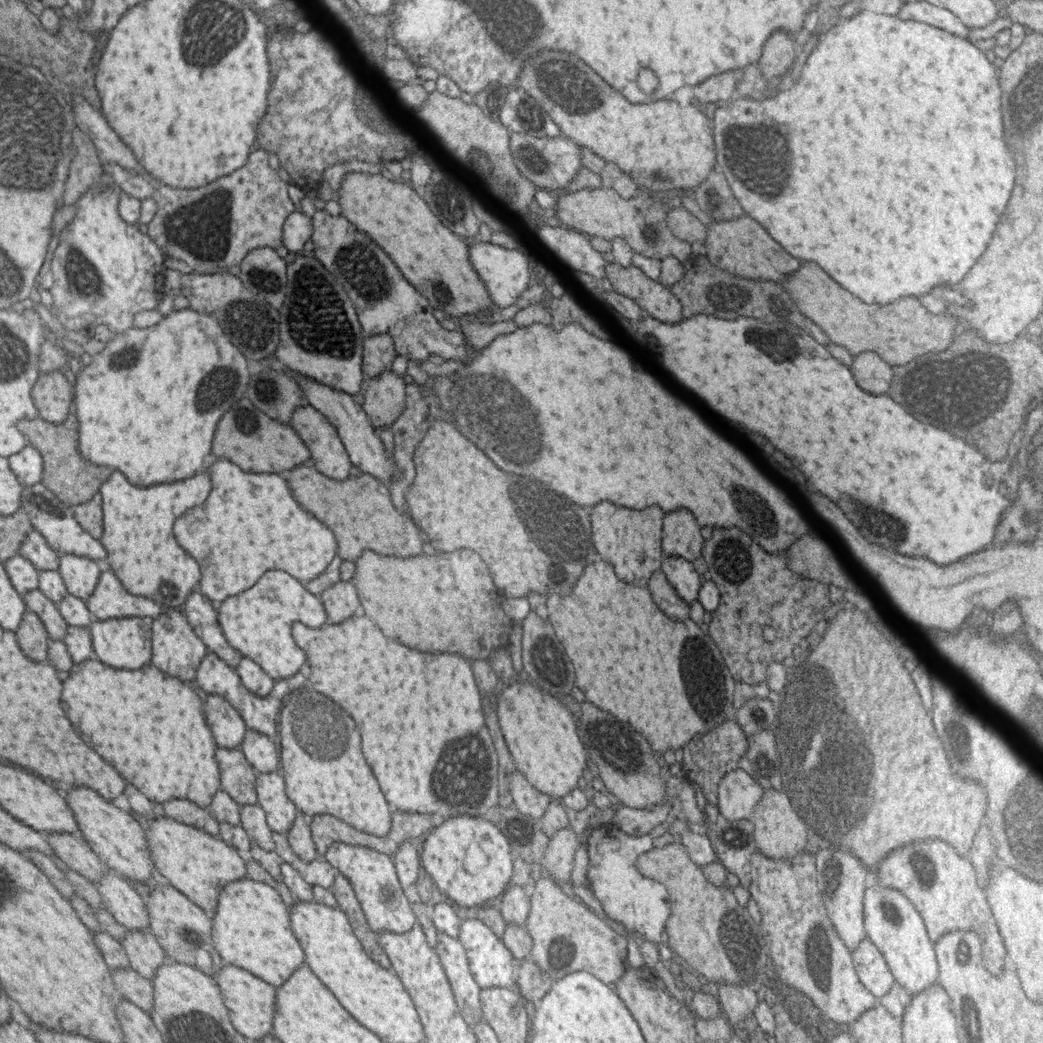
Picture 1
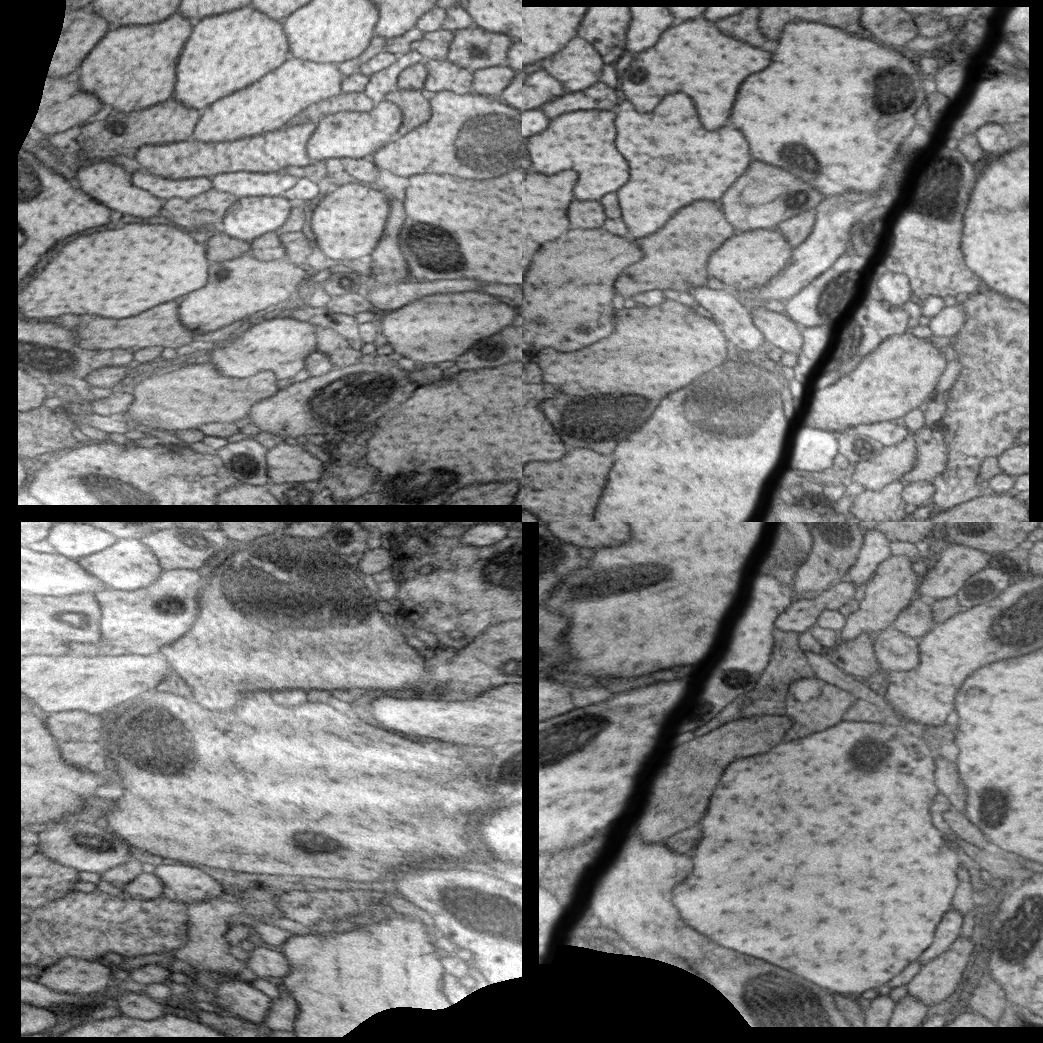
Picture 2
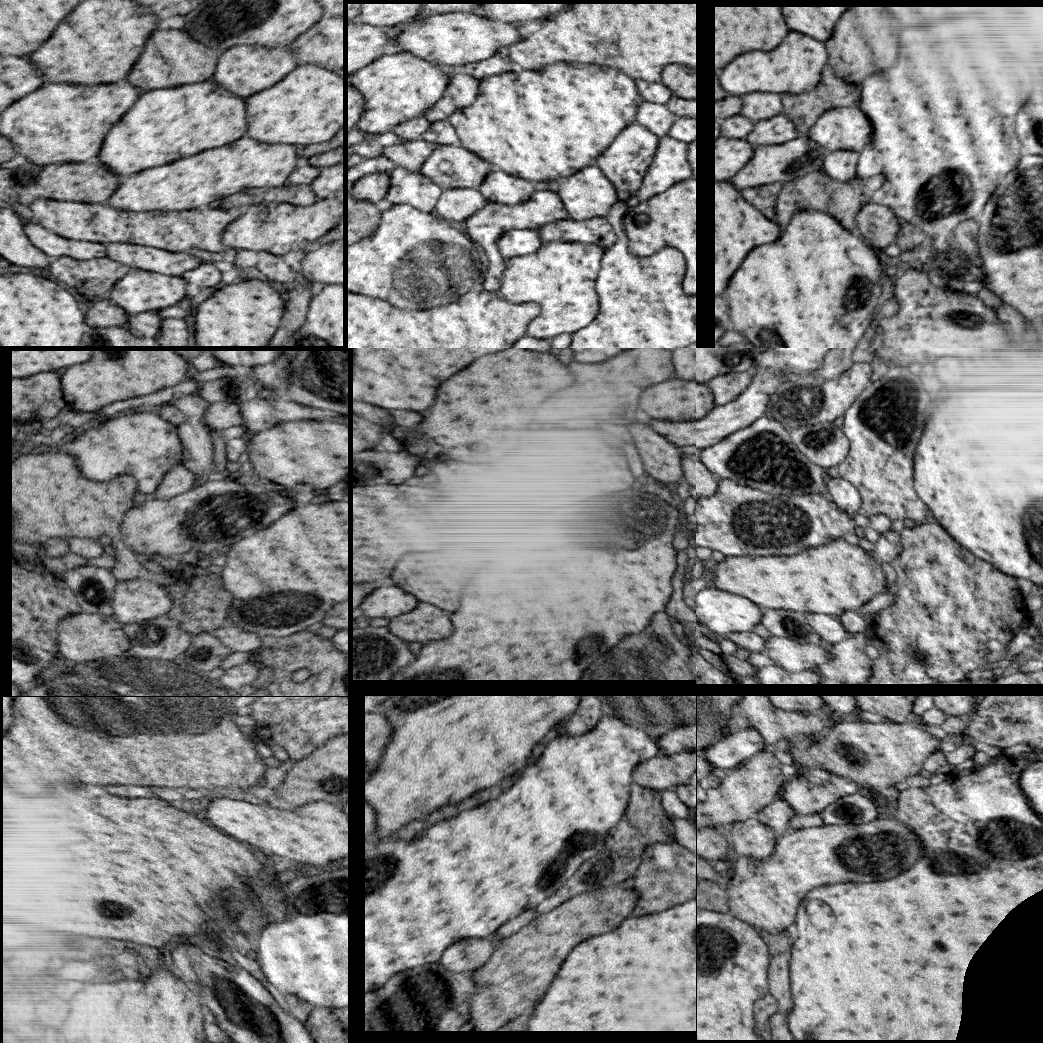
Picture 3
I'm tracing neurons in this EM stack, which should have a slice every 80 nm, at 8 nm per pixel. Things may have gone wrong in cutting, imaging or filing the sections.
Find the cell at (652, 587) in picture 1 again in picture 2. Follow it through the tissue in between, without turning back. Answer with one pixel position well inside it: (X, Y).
(477, 499)

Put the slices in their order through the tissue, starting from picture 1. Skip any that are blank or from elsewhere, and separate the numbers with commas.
1, 3, 2

